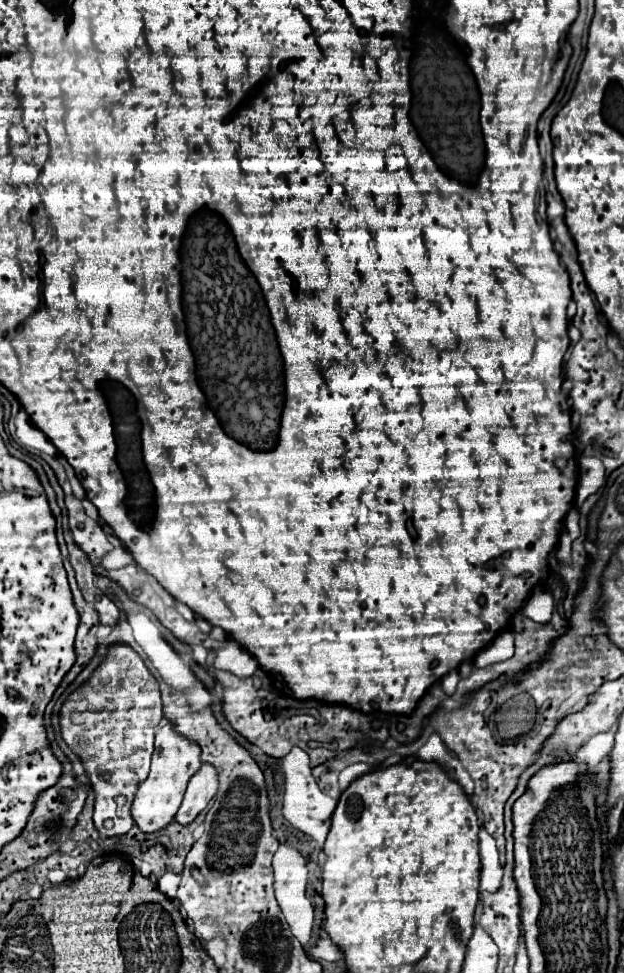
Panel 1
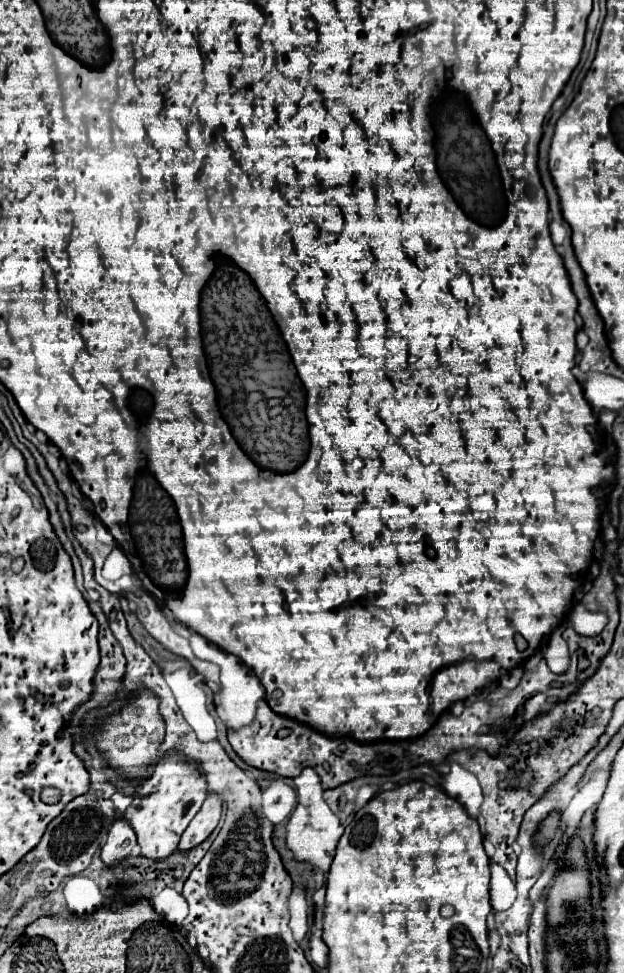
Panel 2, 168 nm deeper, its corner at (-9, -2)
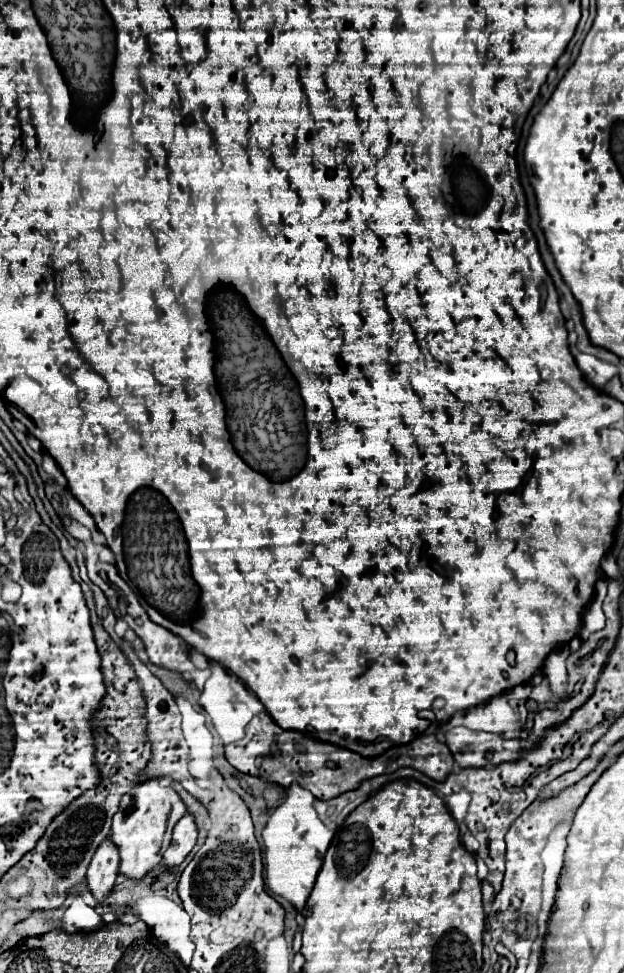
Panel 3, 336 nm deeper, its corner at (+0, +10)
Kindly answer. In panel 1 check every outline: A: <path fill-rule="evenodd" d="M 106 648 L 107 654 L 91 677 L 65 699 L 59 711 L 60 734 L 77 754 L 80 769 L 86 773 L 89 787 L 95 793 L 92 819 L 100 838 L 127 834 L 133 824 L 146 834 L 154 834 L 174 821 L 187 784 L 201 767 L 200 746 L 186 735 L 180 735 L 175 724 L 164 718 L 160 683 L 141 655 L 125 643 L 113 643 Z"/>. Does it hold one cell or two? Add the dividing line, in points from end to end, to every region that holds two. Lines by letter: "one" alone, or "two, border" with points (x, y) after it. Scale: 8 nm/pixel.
A: two, border (164, 718), (155, 729), (147, 775), (138, 785), (131, 800), (130, 815), (134, 823)

